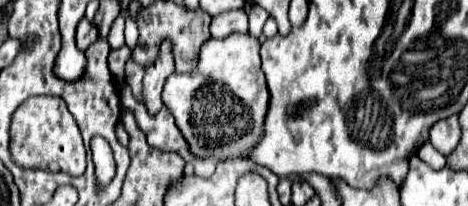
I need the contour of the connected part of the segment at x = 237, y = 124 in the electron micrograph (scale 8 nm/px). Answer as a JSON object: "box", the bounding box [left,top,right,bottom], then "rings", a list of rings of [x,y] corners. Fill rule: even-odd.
{"box":[163,33,269,159],"rings":[[[233,33],[225,39],[211,39],[201,47],[199,65],[193,73],[173,73],[163,89],[163,103],[175,117],[175,125],[181,129],[191,155],[197,159],[249,159],[251,151],[259,145],[263,135],[263,123],[269,109],[269,91],[265,85],[265,75],[261,73],[259,41],[249,33]]]}

